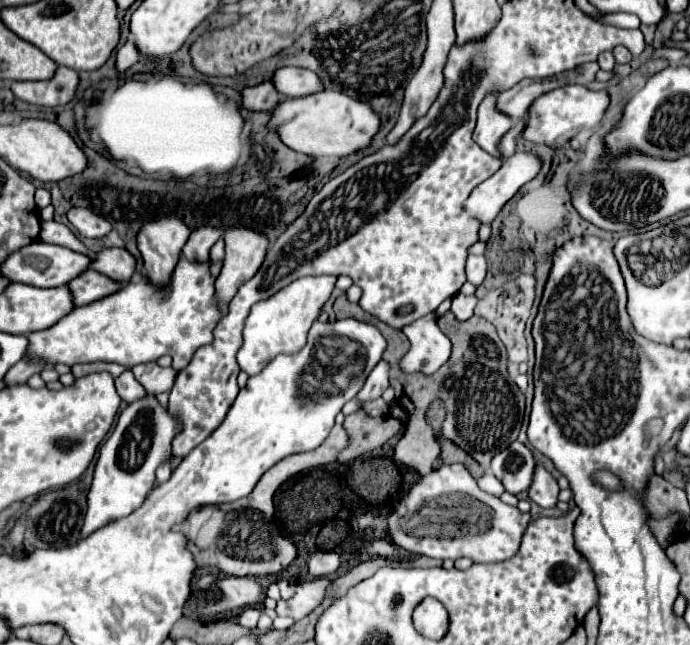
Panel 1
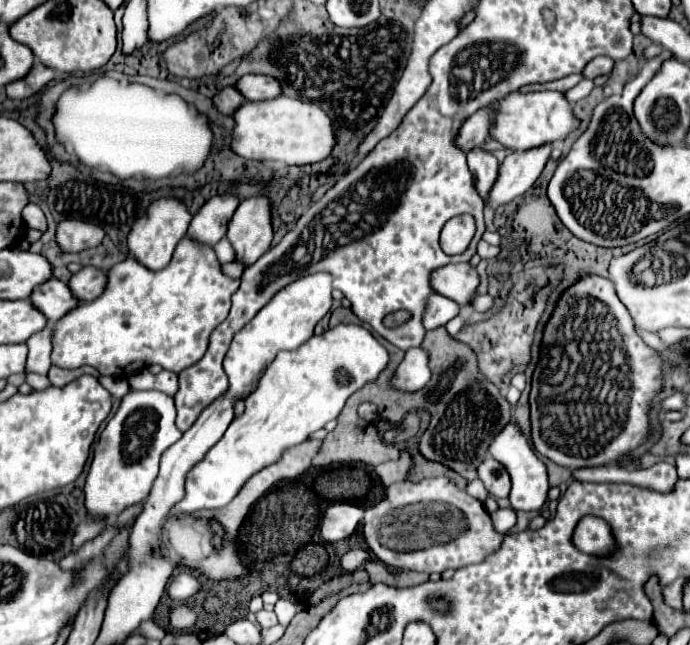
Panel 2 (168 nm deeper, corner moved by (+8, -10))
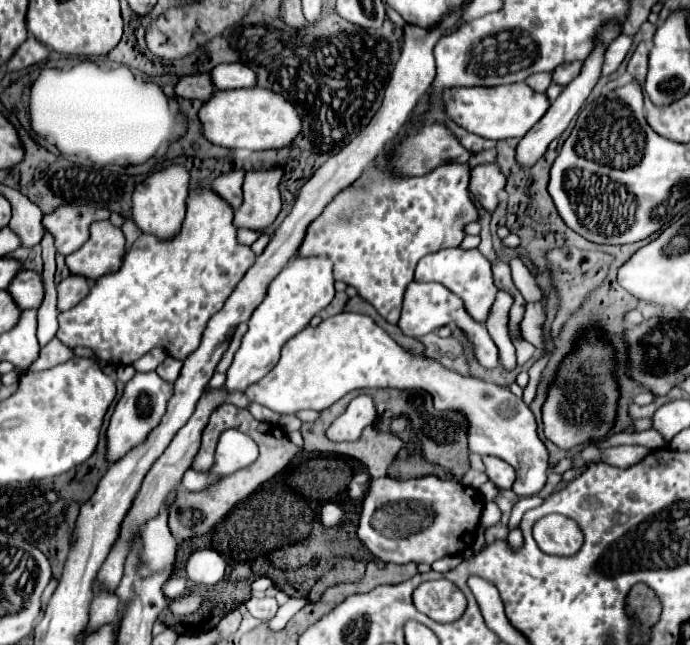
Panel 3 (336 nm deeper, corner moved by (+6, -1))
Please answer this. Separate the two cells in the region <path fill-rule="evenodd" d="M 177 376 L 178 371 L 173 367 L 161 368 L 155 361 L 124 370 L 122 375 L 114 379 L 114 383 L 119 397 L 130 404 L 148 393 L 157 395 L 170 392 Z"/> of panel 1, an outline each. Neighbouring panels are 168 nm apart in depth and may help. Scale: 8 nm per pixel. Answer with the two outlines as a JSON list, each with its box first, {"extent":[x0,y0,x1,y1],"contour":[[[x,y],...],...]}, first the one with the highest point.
[{"extent":[131,361,178,395],"contour":[[[156,361],[135,365],[131,372],[147,393],[156,395],[170,392],[178,376],[178,371],[173,367],[161,368]]]},{"extent":[114,369,148,404],"contour":[[[131,369],[124,370],[122,375],[114,379],[114,383],[119,397],[123,398],[127,404],[148,394],[143,385],[135,379]]]}]

